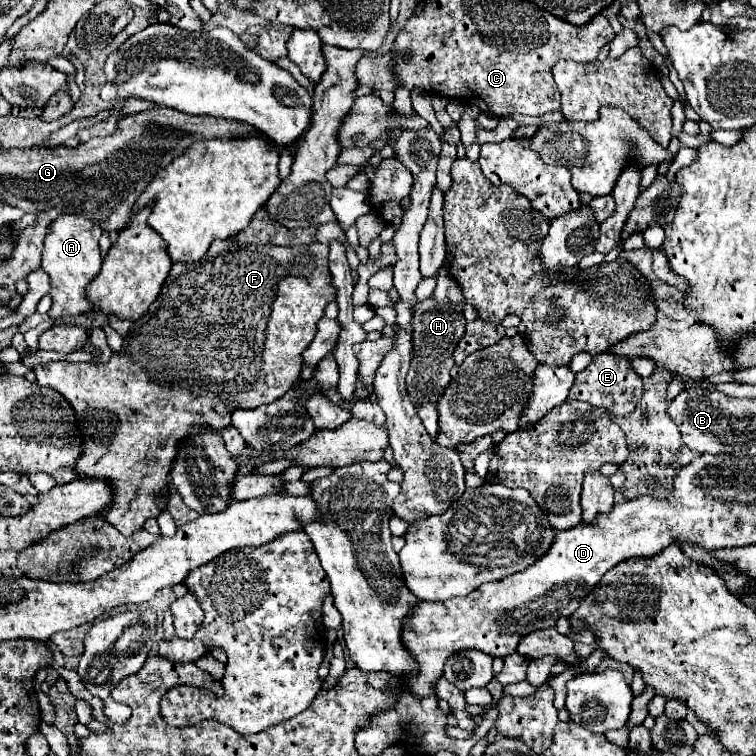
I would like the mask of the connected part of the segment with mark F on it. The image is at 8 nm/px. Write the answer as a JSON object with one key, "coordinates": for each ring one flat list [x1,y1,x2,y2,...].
{"coordinates":[[234,239,226,241,214,241,212,249,208,251,208,257,200,259,198,263,184,265,184,263,174,263,156,301,150,305,150,309,144,315,146,323,134,321,130,331,124,337,122,349,112,353,108,363,92,365,92,363,68,363,68,361,56,361,56,363,46,363,46,365,36,365,36,381,42,387,50,387,58,391,74,409,76,423,80,433,84,433,82,441,82,453,76,459,76,471,80,477,94,477,94,479,104,479,106,483,112,485,112,501,106,507,100,517,116,527,124,537,130,537,134,531,142,529,144,521,150,517,158,517,160,511,166,509,168,497,170,497,170,469,176,461,178,455,178,445,180,441,192,437,194,433,202,431,204,427,210,429,226,429,230,427,230,415,236,409,256,409,264,403,272,403,280,397,284,397,300,379,302,371,302,351,312,343,316,331,318,331,318,321,324,315,324,307,336,297,336,287,332,285,332,275,328,271,328,245,324,243,310,243,310,245,292,245,292,247,278,247,278,245,240,245]]}

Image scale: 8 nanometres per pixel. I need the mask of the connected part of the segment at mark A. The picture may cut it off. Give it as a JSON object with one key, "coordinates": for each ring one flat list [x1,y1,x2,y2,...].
{"coordinates":[[60,215,52,223,42,253,42,269,50,275,52,281,50,287,52,309,48,313,52,319,66,317,66,315,82,315,94,309,94,305,86,299,86,285,98,275,102,265,100,247,98,247,100,235,102,229,96,227,92,221,84,219,82,215]]}

